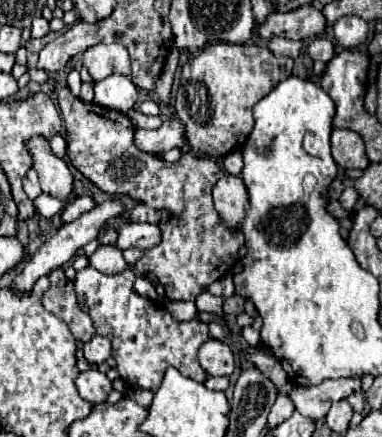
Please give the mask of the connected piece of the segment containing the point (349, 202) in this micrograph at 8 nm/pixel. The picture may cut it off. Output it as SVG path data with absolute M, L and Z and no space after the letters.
M346 187L344 193L340 195L340 203L342 203L342 207L346 207L348 211L352 211L354 205L356 205L356 201L358 201L358 193L356 193L356 189L354 189L354 187Z

